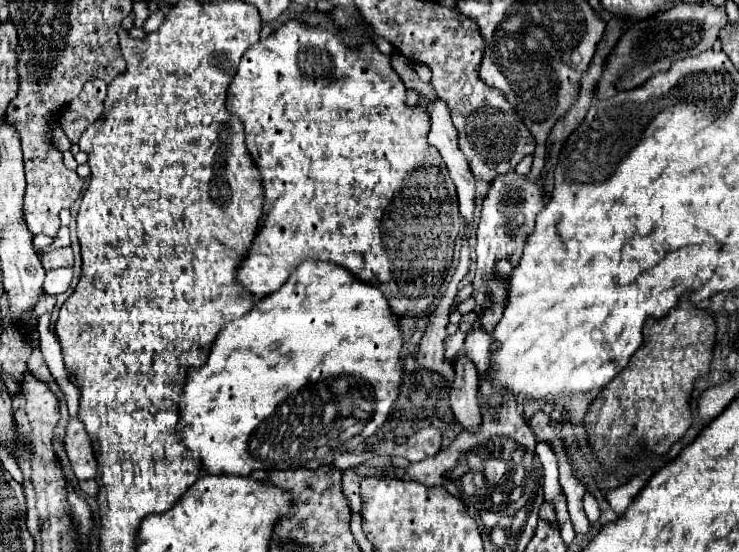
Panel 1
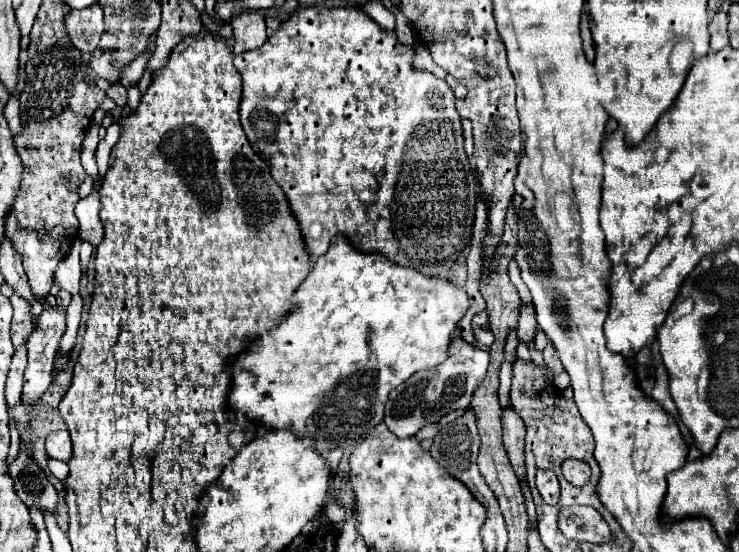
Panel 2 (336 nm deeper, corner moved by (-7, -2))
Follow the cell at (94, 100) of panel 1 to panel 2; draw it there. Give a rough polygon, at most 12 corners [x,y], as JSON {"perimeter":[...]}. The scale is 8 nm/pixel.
{"perimeter":[[120,82],[106,90],[106,96],[112,98],[118,106],[127,103],[127,91]]}

